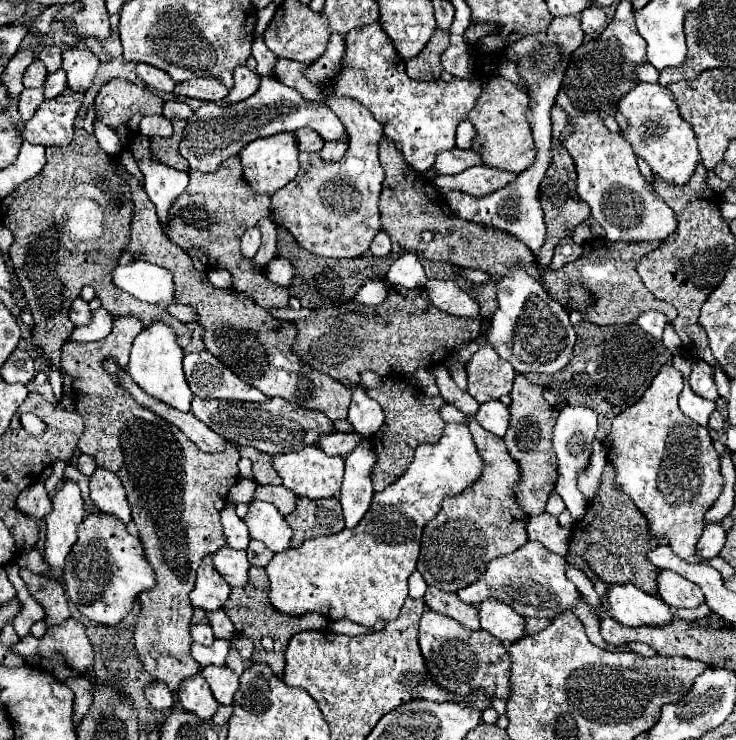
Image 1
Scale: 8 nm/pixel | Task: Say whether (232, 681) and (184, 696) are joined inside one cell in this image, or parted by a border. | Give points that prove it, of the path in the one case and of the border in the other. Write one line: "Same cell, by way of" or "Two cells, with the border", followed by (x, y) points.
Two cells, with the border (200, 673), (202, 679), (205, 679), (207, 681), (207, 684), (209, 684), (211, 692), (215, 697), (215, 700), (217, 700), (217, 702), (220, 705)

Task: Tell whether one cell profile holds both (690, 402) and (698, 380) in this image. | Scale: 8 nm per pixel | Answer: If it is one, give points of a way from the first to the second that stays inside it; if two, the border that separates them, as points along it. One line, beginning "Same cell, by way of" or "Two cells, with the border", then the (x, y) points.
Two cells, with the border (687, 383), (691, 387), (691, 390), (695, 392), (695, 394), (698, 394), (699, 396), (706, 398), (707, 400), (716, 402)

